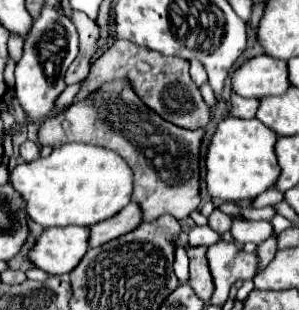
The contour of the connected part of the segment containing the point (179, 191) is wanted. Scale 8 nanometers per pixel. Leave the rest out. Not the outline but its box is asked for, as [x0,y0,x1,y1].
[38,79,204,221]

